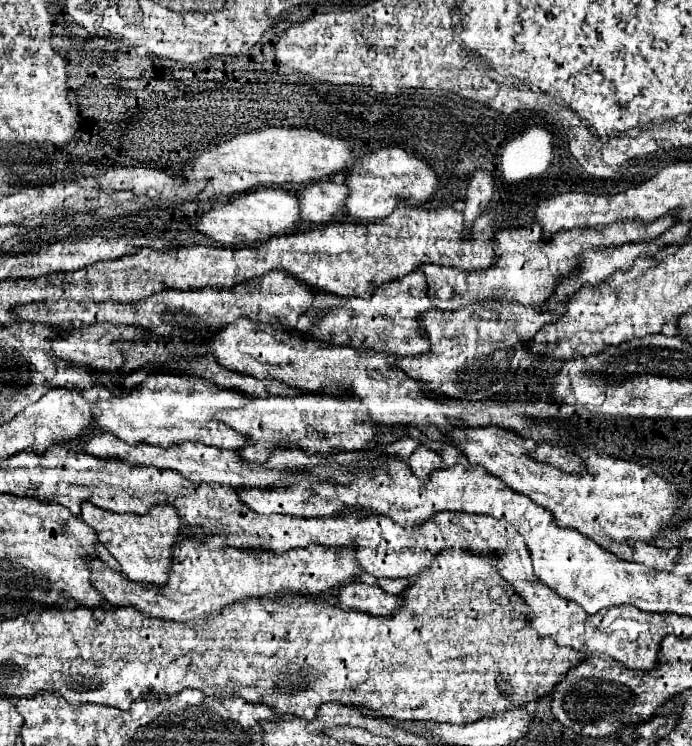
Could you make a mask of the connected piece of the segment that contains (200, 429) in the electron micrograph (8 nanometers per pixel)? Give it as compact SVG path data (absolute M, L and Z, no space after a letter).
M155 372L129 396L93 404L91 414L103 432L111 432L113 436L131 446L147 442L167 448L171 444L181 444L181 442L201 442L205 446L237 450L245 444L243 436L233 428L229 428L227 424L215 420L215 412L245 406L255 398L257 396L235 388L229 390L219 388L217 384L207 382L203 378Z

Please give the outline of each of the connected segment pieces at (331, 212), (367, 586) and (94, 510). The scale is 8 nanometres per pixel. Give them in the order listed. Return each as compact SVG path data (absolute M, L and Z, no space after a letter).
M325 180L301 188L297 196L301 196L303 220L329 224L345 216L345 200L349 196L349 188L347 184L335 184L331 180Z
M355 580L337 592L337 602L349 610L361 610L369 614L389 614L399 604L399 596L383 592L371 580Z
M84 502L80 516L99 534L101 544L121 564L121 572L129 580L143 580L155 584L167 582L169 568L173 564L173 550L181 530L181 520L175 508L153 508L153 512L145 516L137 516L137 514L104 511L91 502Z

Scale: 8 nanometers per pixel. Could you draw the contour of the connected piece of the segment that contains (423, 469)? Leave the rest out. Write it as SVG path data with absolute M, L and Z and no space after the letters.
M419 444L417 450L409 458L409 466L417 478L425 478L425 476L429 476L429 472L441 468L443 462L435 450L427 448L425 444Z

